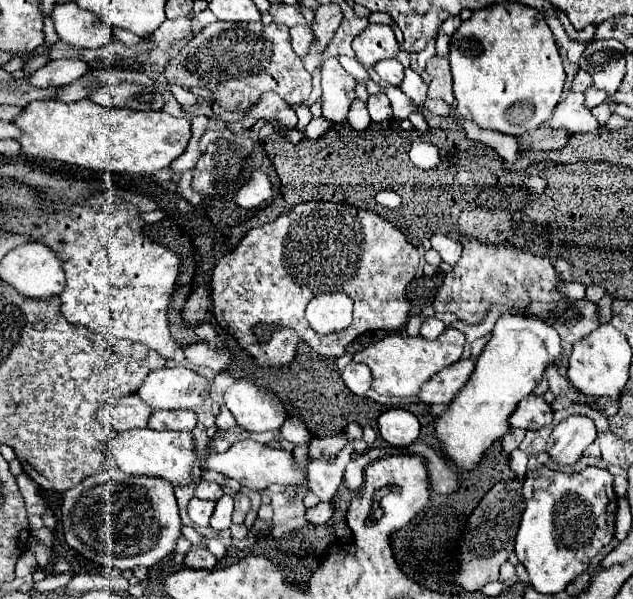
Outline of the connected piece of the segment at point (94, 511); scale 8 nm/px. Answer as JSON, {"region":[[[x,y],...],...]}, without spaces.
{"region":[[[119,468],[101,472],[97,476],[89,476],[75,488],[63,494],[63,534],[65,542],[77,550],[81,556],[113,566],[119,570],[133,570],[137,566],[151,568],[153,564],[161,562],[169,554],[175,552],[175,544],[181,538],[181,518],[177,500],[173,496],[173,486],[163,482],[161,478],[143,478],[143,476],[127,476]]]}

